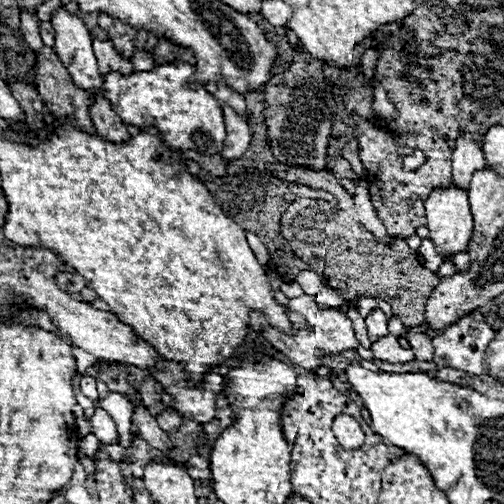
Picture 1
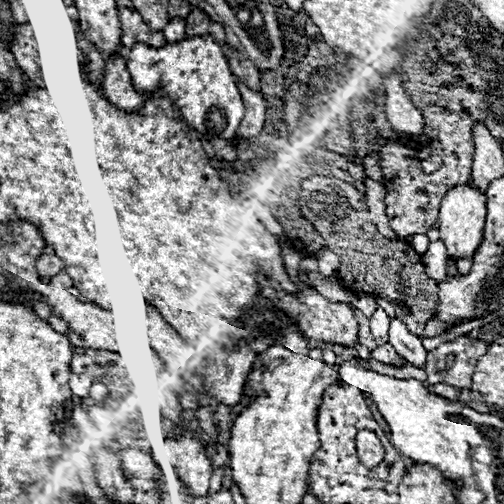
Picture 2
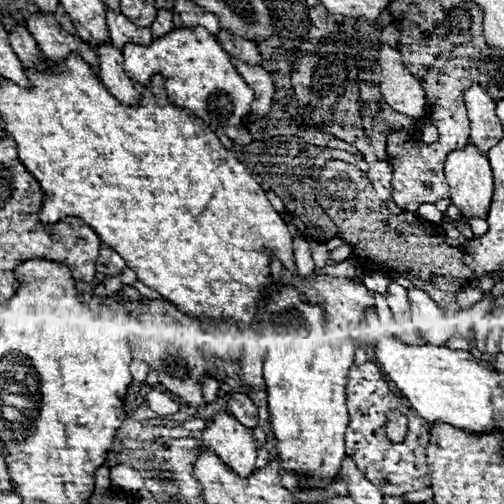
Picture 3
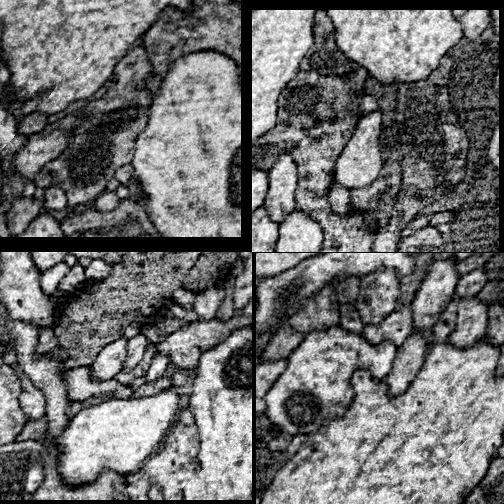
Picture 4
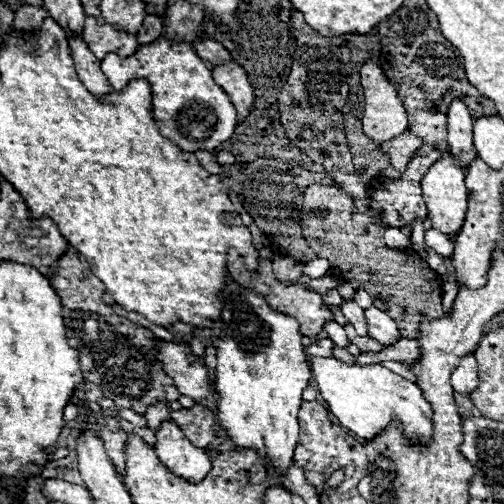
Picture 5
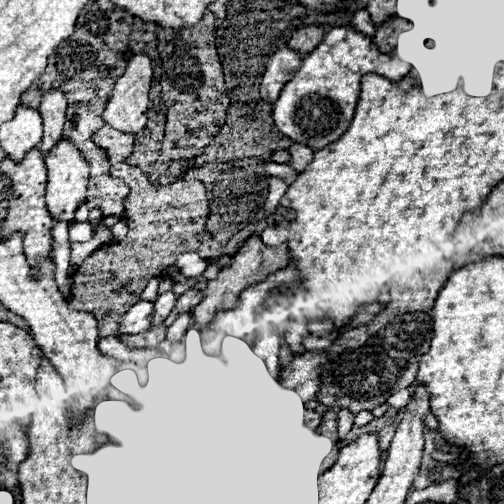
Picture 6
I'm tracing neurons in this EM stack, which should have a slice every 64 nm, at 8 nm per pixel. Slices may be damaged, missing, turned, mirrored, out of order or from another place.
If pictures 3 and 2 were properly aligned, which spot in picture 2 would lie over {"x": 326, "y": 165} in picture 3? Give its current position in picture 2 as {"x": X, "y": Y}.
{"x": 316, "y": 178}

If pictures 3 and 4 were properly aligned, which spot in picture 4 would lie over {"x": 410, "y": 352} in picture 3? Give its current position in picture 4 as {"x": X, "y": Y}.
{"x": 135, "y": 408}

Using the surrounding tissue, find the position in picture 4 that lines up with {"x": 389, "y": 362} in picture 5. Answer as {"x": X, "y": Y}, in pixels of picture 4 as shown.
{"x": 108, "y": 390}

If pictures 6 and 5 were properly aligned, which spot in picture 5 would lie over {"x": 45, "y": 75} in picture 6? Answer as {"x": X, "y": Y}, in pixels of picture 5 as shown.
{"x": 466, "y": 78}

